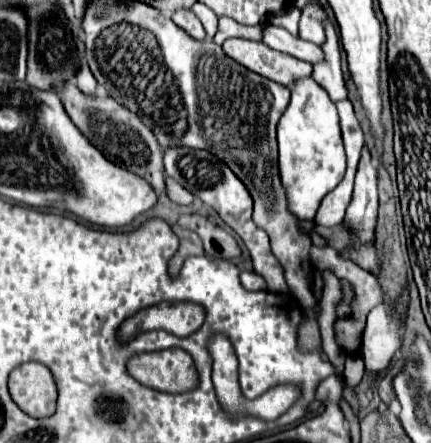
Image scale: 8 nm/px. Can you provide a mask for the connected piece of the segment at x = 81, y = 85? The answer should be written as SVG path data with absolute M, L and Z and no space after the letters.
M83 62L79 72L77 72L77 88L87 92L87 96L95 96L95 88L97 88L97 82L89 70L89 66Z

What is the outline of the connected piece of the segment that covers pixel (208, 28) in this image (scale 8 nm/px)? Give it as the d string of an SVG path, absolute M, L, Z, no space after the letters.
M197 2L197 4L193 6L193 10L197 12L197 18L201 20L201 24L203 24L207 36L213 38L215 32L217 32L217 16L215 16L205 4L201 4L201 2Z

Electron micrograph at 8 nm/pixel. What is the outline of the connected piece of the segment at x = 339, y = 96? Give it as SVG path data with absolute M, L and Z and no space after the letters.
M331 22L325 24L327 28L327 40L321 46L323 48L323 62L313 64L313 80L323 86L333 102L347 98L347 88L343 82L343 72L341 72L341 52L339 52L339 38Z

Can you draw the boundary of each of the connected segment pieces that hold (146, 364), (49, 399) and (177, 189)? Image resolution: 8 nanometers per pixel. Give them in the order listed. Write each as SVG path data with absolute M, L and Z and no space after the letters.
M181 348L135 354L127 362L127 372L155 390L183 393L197 386L197 370L193 359Z
M25 362L11 372L9 394L13 402L33 418L55 412L57 394L53 394L53 378L49 368L39 362Z
M167 178L167 196L177 204L191 204L193 202L193 194L187 192L183 186L179 186L171 178Z

